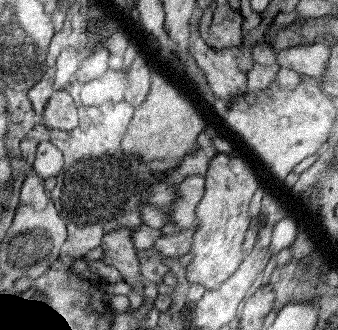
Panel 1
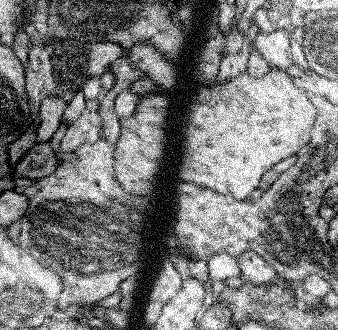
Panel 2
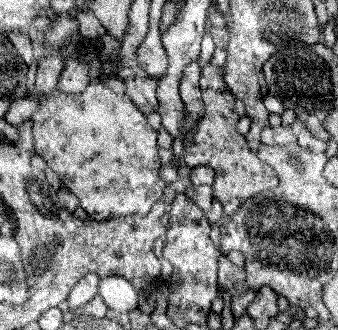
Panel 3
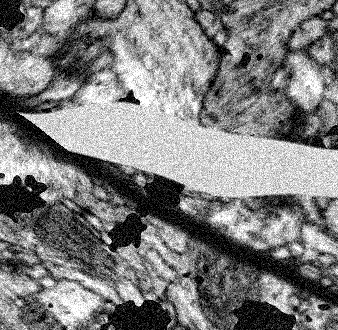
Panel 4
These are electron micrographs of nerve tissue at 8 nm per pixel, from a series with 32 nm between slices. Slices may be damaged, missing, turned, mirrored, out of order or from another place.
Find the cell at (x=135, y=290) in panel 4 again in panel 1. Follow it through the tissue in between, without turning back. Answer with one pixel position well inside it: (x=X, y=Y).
(x=67, y=60)

